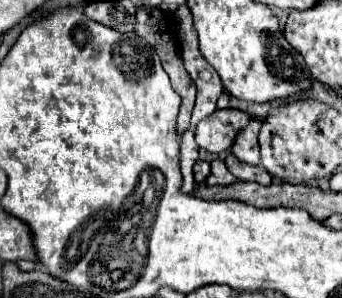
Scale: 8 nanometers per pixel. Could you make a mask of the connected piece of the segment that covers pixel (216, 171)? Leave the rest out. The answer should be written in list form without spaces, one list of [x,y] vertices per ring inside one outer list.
[[[213,160],[211,162],[211,174],[207,176],[205,184],[207,186],[215,186],[215,184],[233,184],[233,182],[237,182],[237,178],[227,170],[225,162]]]

